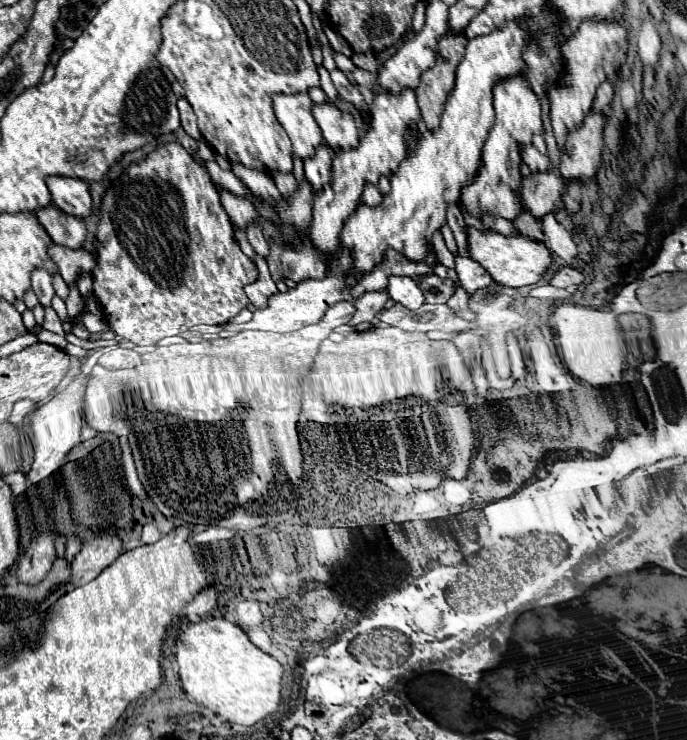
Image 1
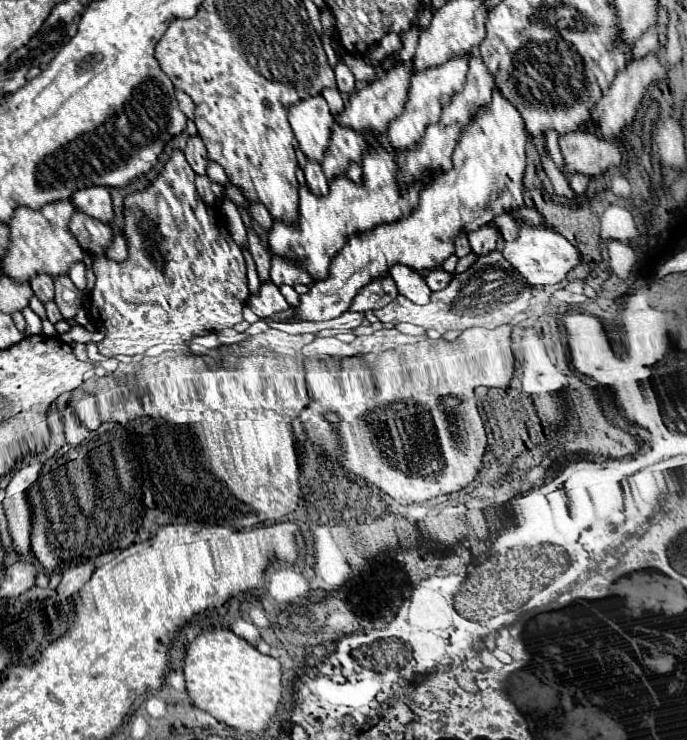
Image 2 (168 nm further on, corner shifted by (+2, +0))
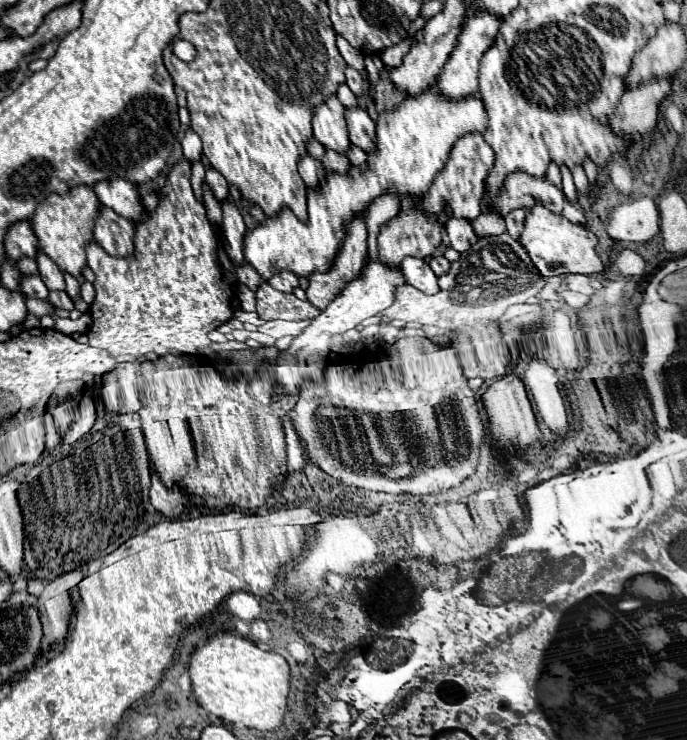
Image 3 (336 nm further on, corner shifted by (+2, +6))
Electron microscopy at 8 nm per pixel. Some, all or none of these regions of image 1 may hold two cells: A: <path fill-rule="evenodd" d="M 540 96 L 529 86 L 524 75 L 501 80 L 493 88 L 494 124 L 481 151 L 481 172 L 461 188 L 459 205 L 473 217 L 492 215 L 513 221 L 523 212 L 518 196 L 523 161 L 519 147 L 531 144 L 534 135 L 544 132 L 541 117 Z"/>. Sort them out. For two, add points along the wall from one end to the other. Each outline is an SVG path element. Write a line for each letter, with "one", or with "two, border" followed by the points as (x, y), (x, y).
A: one

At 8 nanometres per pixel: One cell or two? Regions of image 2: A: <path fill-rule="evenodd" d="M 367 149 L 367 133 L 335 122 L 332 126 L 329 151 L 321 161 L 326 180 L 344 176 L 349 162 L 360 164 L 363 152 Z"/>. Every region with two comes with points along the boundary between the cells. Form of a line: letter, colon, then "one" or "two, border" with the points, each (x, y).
A: one

